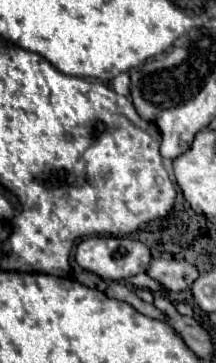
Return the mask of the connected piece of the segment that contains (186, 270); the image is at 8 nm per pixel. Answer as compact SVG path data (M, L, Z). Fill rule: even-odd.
M154 259L148 269L148 275L170 291L184 291L184 289L192 287L192 283L198 279L200 271L196 269L196 265L192 265L184 259L170 259L170 261Z

